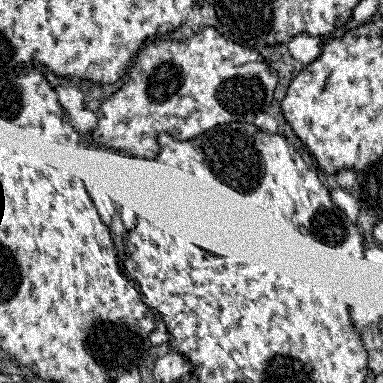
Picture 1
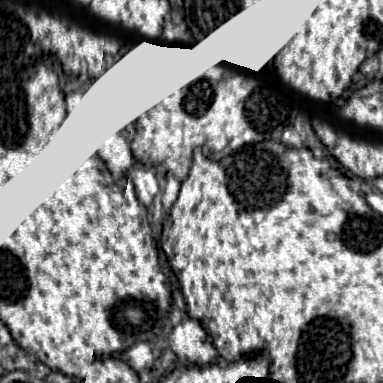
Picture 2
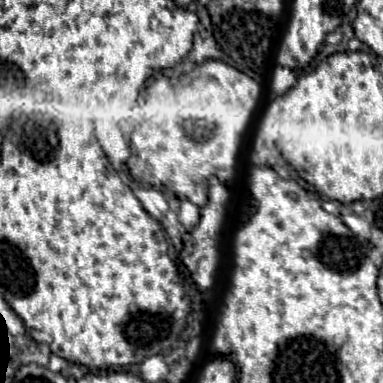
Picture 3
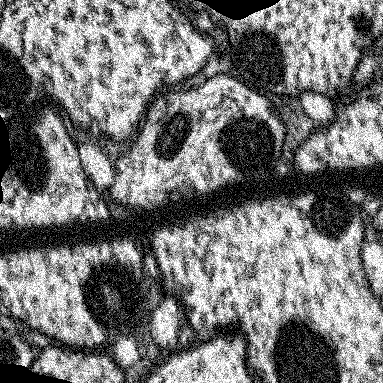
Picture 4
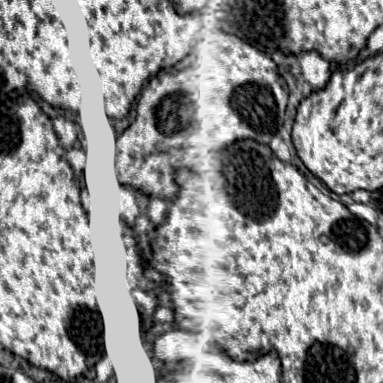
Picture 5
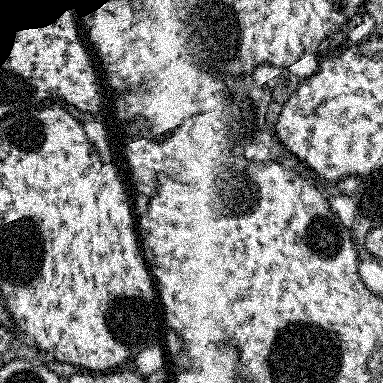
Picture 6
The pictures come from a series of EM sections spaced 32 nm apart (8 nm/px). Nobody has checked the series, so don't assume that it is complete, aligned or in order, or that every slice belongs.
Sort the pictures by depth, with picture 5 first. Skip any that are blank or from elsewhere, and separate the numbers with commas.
5, 1, 6, 4, 2, 3

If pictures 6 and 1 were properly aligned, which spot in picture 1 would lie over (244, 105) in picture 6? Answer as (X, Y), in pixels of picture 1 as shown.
(254, 84)

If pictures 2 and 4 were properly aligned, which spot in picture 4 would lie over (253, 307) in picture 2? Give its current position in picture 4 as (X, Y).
(234, 280)

